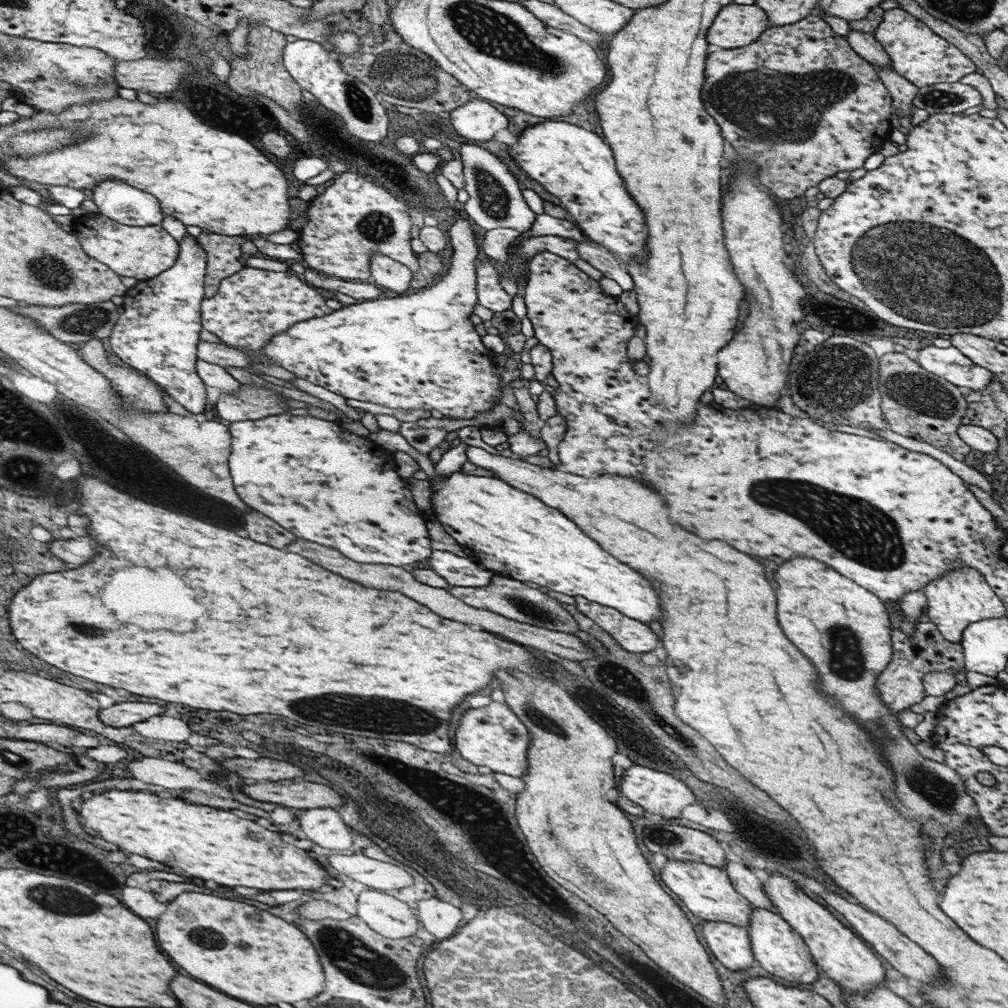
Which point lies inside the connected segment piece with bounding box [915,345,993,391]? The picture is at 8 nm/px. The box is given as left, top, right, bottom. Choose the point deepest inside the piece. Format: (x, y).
(949, 363)

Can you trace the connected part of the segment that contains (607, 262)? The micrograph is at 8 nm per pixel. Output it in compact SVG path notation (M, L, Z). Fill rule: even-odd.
M584 241L579 242L578 251L583 259L588 261L588 264L599 270L604 277L615 280L623 291L634 288L633 278L620 258L607 250L600 250L600 248L594 247L594 244Z

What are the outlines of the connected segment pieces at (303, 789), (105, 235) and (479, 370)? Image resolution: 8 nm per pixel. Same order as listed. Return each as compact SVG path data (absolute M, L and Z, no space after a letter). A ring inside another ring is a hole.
M274 780L246 782L244 792L262 802L274 802L280 806L286 806L297 811L301 808L335 808L342 806L345 802L338 792L324 784L312 782L312 780Z
M102 215L100 218L76 219L73 228L80 237L84 251L97 261L103 261L120 276L130 276L138 281L154 278L174 267L178 256L178 242L162 225L126 226Z
M464 217L457 219L449 229L450 244L452 244L452 256L450 256L450 268L448 272L442 277L442 280L433 284L430 288L415 290L410 292L409 295L399 295L394 298L381 297L364 301L361 303L354 303L346 305L341 309L321 316L320 318L305 320L304 322L296 323L290 327L286 332L281 332L276 335L266 347L263 348L262 353L269 356L272 362L276 362L281 368L285 368L288 372L292 372L298 378L304 378L312 384L318 384L330 392L340 394L345 399L354 398L354 400L362 400L362 402L372 402L372 404L381 404L388 406L388 408L400 408L400 410L412 410L415 408L422 408L422 410L438 410L444 417L456 420L470 420L476 418L477 414L484 414L486 408L490 410L501 399L503 388L500 386L501 378L494 374L492 370L492 360L494 360L494 352L488 350L478 332L474 330L474 323L470 320L472 313L475 312L475 306L479 302L478 297L478 273L476 272L476 236L472 232L472 225L469 220Z

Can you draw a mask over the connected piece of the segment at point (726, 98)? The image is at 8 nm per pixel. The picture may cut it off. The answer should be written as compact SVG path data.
M815 12L803 20L788 26L771 26L755 42L742 48L718 50L710 53L706 62L706 79L702 88L702 101L706 112L718 123L722 136L731 151L739 154L745 160L751 160L757 168L757 180L764 185L779 201L802 196L808 188L818 186L825 178L834 176L842 170L862 168L864 161L874 152L880 152L885 141L890 140L892 132L894 108L892 94L879 79L875 67L864 60L842 36L838 36L825 22L825 18Z

